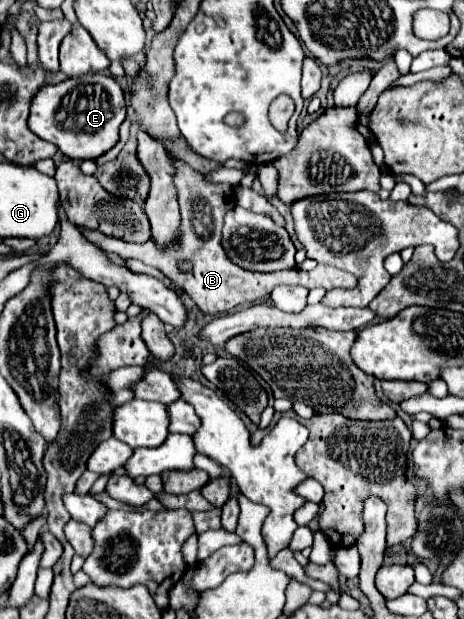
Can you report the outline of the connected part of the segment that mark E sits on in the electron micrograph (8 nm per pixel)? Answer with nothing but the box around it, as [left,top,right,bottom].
[29,74,125,160]

